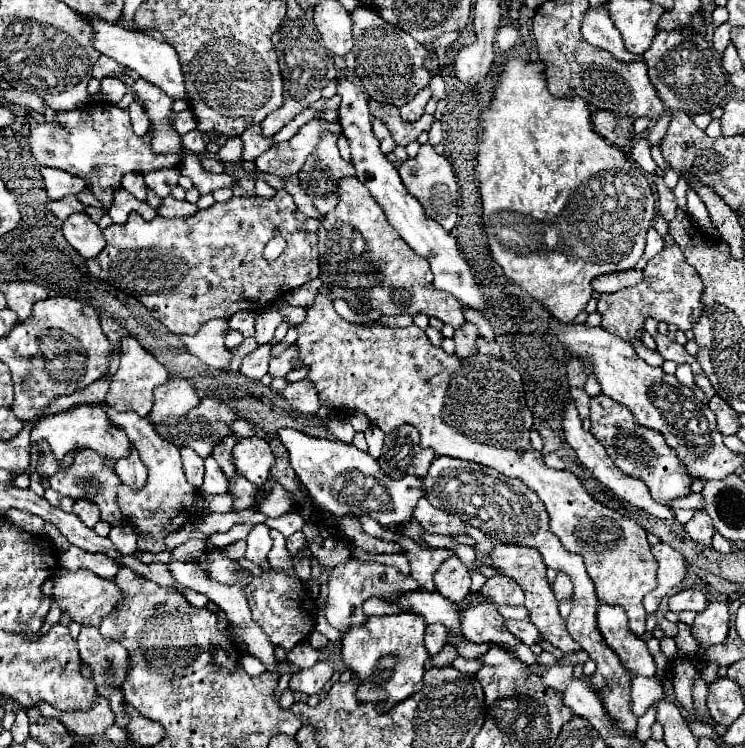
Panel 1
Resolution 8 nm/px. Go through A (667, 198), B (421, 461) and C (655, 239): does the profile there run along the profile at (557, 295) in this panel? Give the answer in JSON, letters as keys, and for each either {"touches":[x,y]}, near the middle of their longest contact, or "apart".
{"A":{"touches":[656,199]},"B":"apart","C":{"touches":[645,239]}}

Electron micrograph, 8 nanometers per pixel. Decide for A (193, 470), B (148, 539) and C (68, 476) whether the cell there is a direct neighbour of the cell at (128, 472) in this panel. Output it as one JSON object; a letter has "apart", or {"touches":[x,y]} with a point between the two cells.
{"A":"apart","B":{"touches":[143,464]},"C":{"touches":[117,474]}}

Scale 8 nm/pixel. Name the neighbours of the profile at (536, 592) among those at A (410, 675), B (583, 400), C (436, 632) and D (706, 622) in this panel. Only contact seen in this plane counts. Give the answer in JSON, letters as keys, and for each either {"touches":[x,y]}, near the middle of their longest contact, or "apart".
{"A":"apart","B":"apart","C":"apart","D":"apart"}

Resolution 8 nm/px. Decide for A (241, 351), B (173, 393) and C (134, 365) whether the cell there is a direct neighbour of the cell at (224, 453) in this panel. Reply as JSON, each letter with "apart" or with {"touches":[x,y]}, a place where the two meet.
{"A":"apart","B":"apart","C":"apart"}

